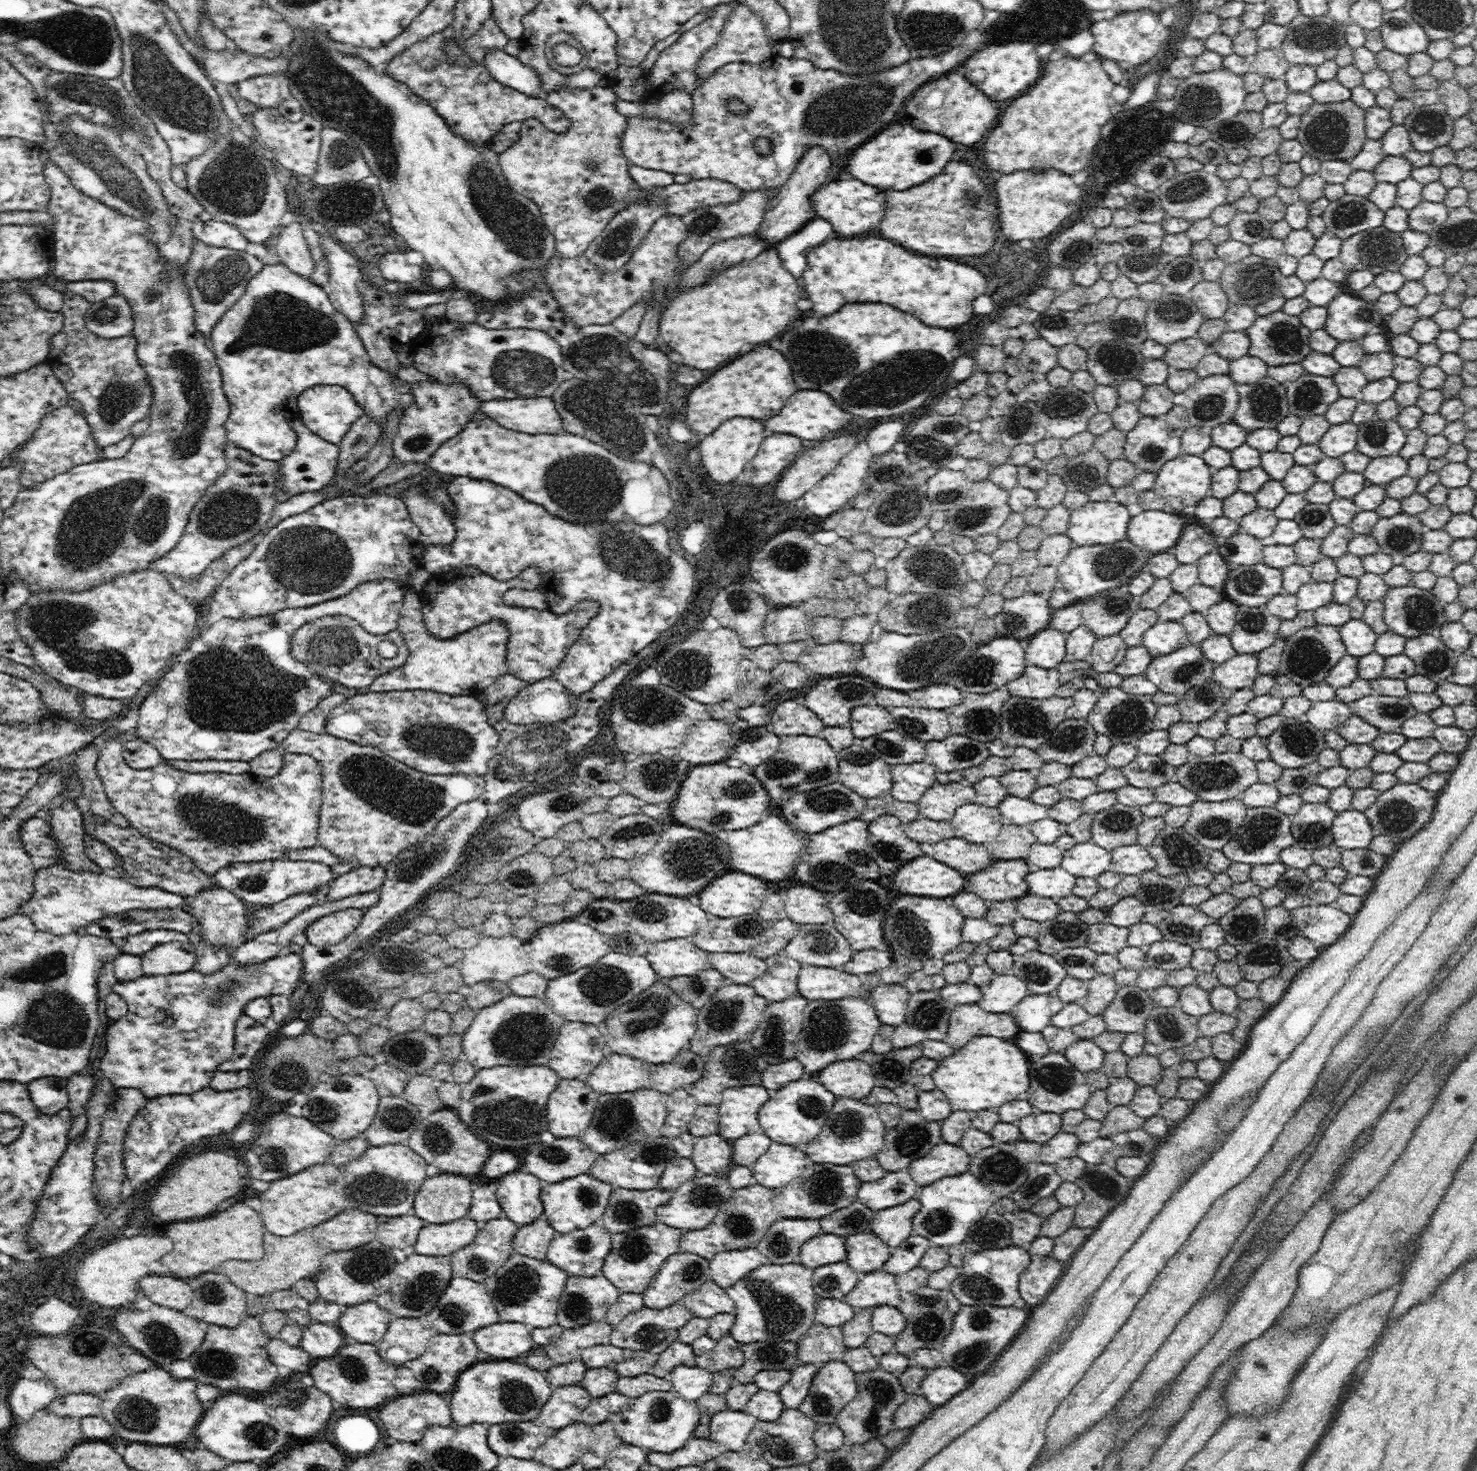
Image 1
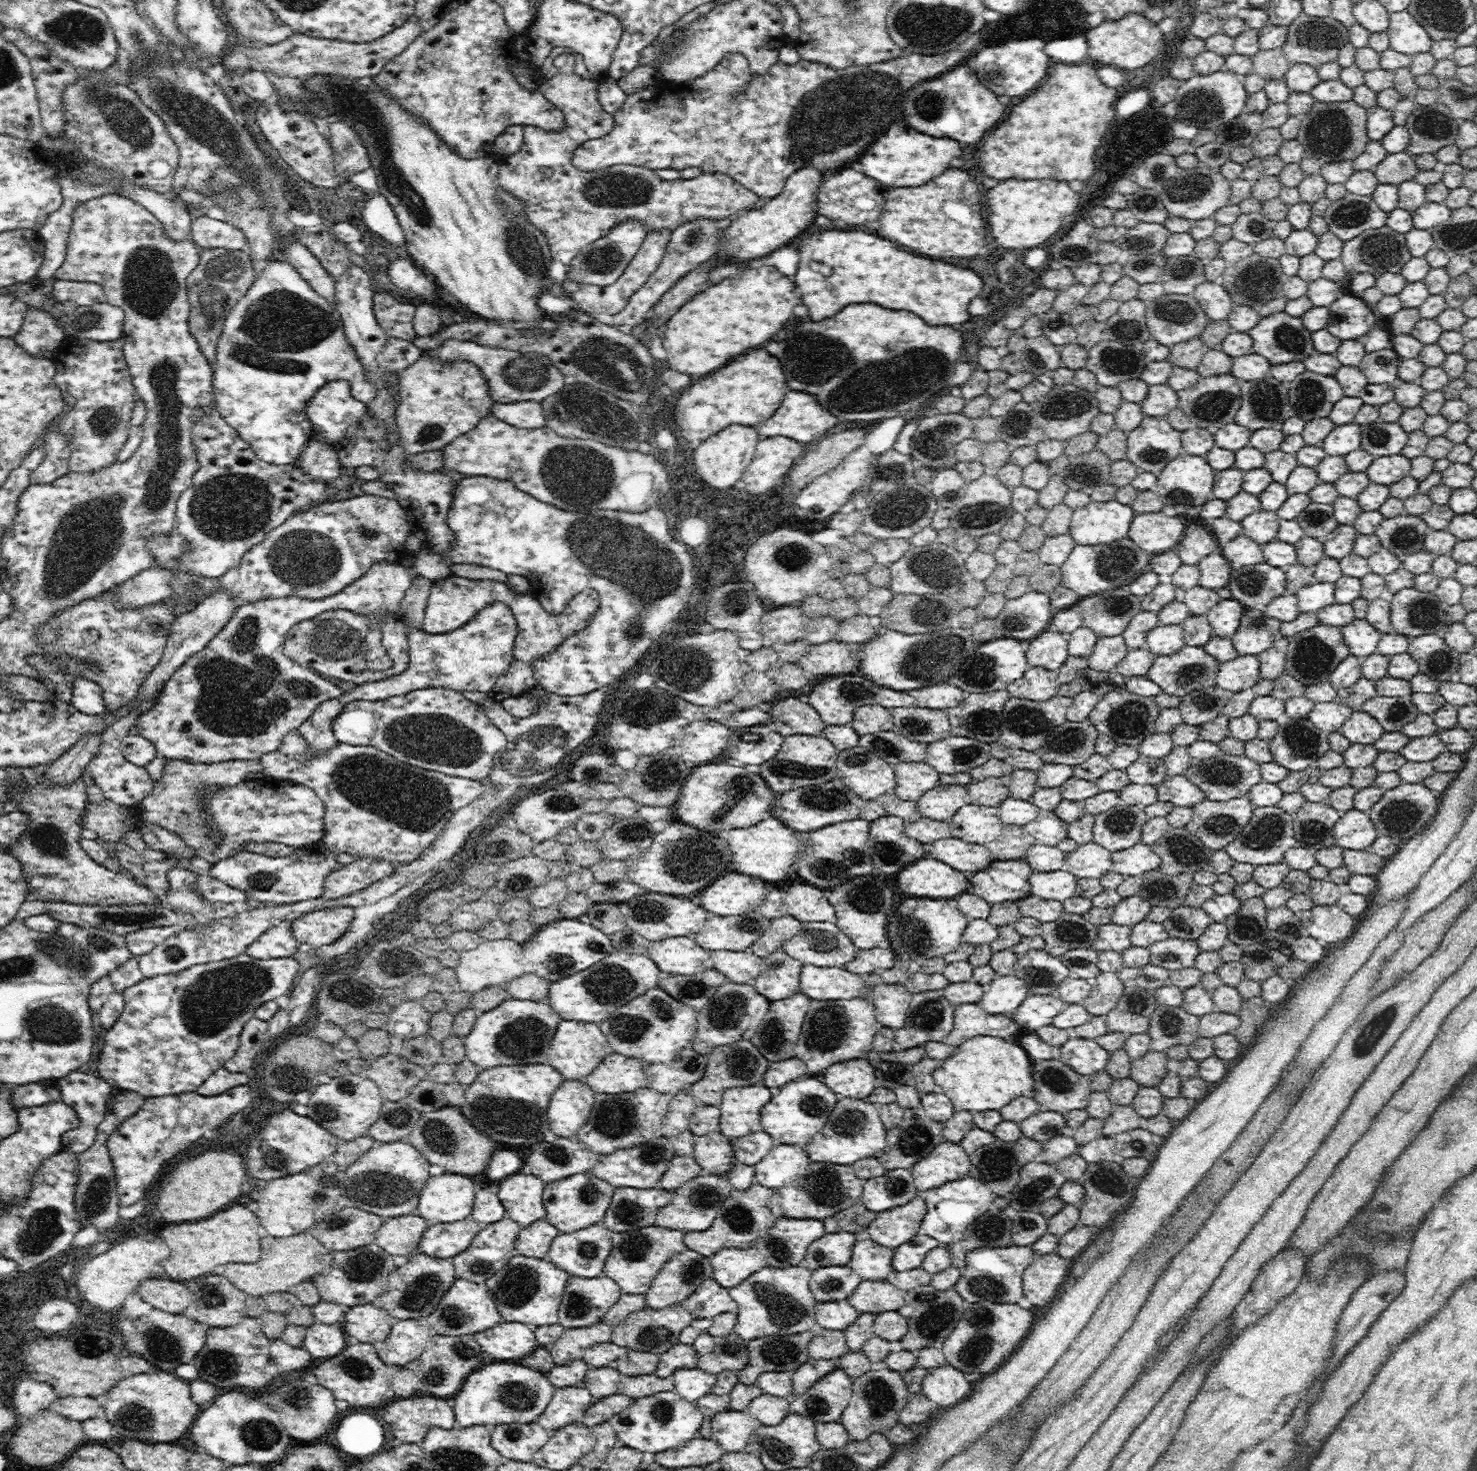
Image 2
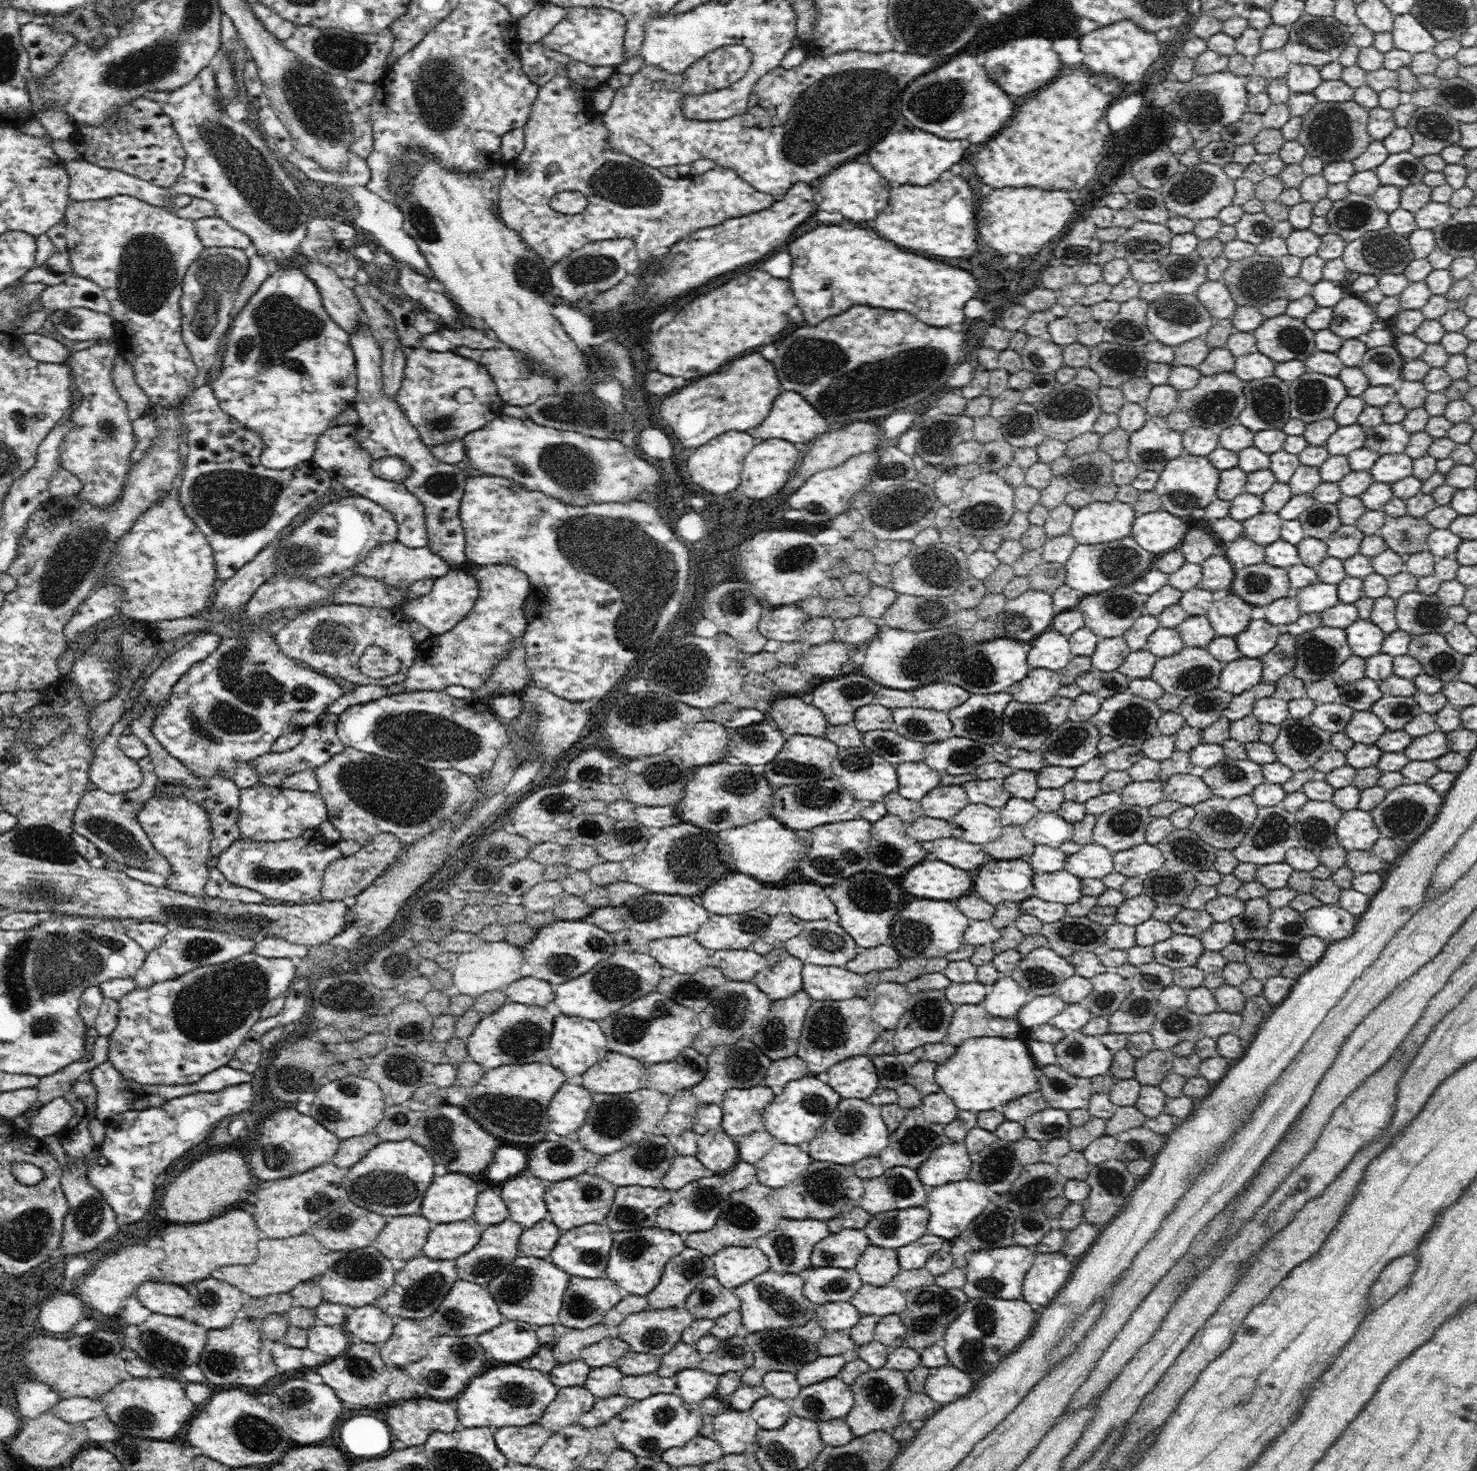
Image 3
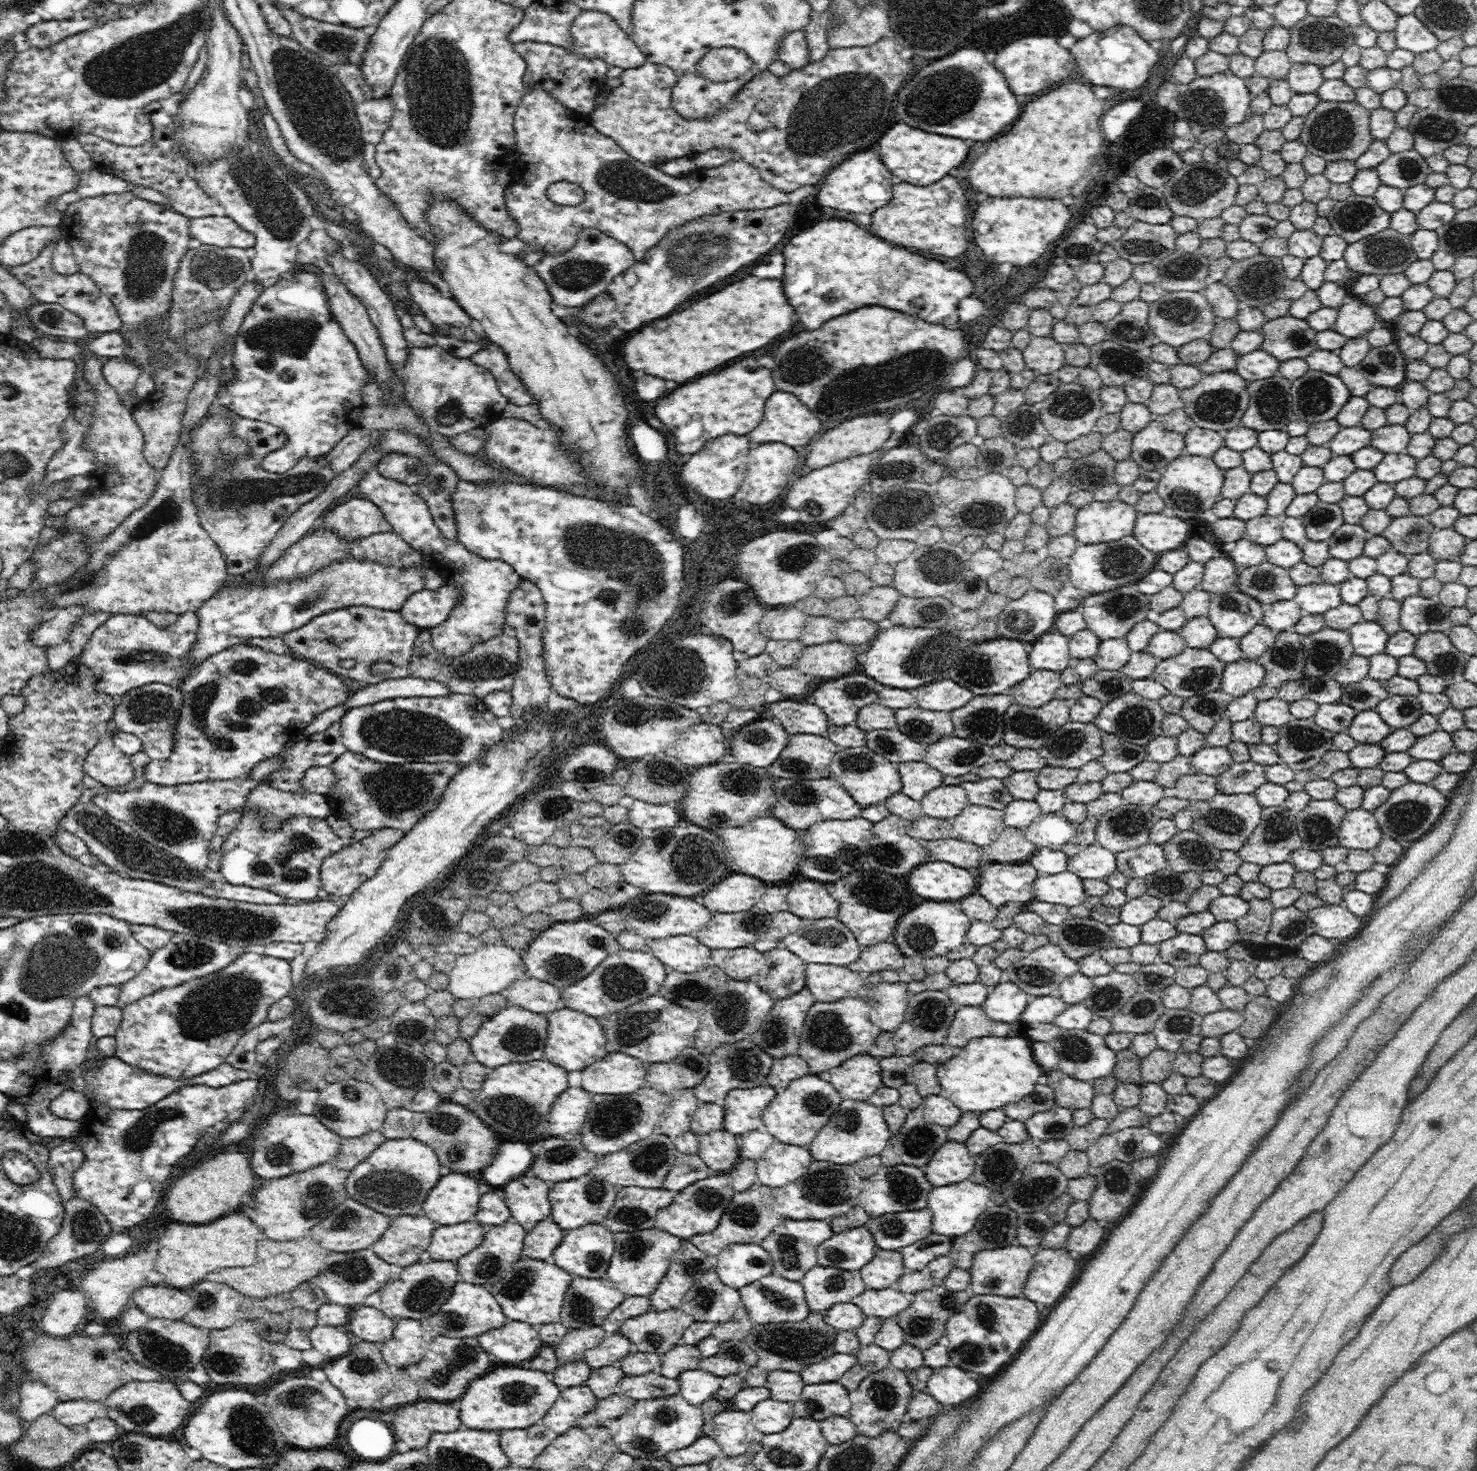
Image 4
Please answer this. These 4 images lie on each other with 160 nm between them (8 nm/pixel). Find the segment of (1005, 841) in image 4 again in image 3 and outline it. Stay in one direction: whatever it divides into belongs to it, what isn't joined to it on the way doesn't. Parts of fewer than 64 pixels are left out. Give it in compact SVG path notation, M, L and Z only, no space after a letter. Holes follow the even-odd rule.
M1006 830L994 842L984 846L989 858L1000 860L1021 859L1026 854L1033 853L1033 843L1026 838L1022 831Z

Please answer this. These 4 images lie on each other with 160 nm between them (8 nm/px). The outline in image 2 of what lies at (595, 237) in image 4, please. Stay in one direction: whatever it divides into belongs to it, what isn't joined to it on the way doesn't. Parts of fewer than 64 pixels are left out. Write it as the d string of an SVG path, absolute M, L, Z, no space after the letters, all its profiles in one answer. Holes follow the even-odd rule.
M628 219L626 222L617 224L606 236L584 247L580 254L571 260L570 271L566 274L567 282L598 286L608 286L616 282L616 279L620 278L626 270L628 263L639 252L646 235L646 227L638 219Z

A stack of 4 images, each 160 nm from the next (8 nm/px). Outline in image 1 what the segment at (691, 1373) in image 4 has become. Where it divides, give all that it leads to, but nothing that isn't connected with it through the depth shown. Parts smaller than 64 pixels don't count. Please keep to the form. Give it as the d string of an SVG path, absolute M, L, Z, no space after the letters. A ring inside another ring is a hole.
M678 1365L670 1373L671 1383L684 1398L696 1401L711 1390L713 1373L709 1370L694 1366Z

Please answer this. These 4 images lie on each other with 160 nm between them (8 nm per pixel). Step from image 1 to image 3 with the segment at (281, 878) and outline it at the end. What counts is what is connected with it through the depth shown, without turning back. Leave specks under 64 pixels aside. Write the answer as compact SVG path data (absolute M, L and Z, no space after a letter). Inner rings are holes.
M310 828L302 836L277 842L238 838L219 856L216 867L232 884L260 892L270 900L293 904L318 896L328 864L342 857L337 841L327 840L318 828Z

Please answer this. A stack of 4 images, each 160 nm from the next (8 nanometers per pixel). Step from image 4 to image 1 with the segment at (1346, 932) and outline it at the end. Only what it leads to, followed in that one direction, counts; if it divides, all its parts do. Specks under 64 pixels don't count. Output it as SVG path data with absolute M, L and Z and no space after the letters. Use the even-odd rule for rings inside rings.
M1309 902L1293 910L1292 920L1301 935L1323 949L1340 940L1350 928L1353 917L1331 904Z

